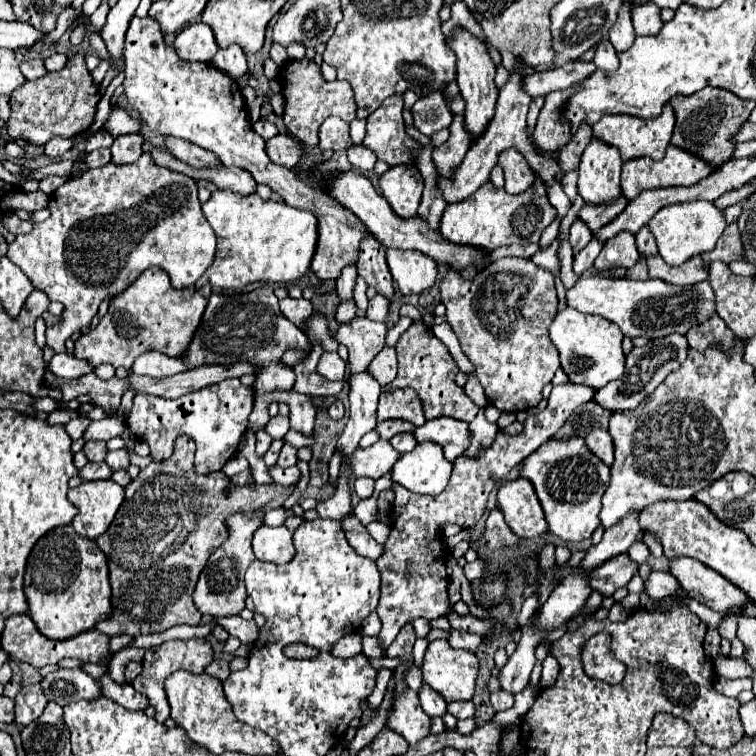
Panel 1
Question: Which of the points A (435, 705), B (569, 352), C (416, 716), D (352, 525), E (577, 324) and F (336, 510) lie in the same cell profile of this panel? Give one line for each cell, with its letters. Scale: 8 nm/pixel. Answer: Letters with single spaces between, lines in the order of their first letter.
A
B E
C
D
F

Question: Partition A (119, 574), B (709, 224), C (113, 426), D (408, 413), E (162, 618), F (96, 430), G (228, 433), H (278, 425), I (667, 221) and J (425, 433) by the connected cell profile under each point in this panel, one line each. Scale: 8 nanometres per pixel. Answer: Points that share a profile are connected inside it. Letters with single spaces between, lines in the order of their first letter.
A E
B I
C F
D
G
H
J

